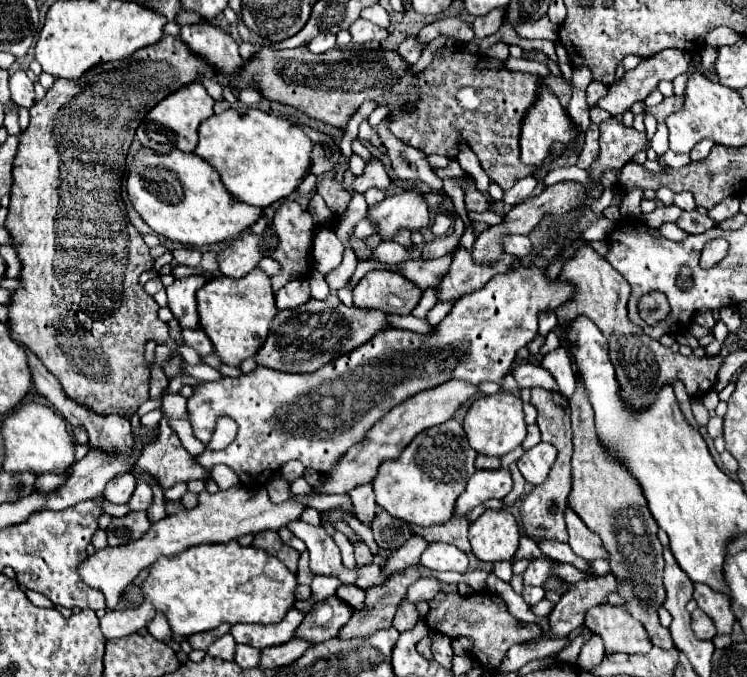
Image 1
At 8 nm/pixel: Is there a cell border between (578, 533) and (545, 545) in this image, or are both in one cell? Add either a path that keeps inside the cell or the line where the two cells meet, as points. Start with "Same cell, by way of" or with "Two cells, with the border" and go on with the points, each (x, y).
Two cells, with the border (568, 542), (575, 555), (578, 555), (580, 558), (583, 558), (585, 559), (585, 561), (591, 563)

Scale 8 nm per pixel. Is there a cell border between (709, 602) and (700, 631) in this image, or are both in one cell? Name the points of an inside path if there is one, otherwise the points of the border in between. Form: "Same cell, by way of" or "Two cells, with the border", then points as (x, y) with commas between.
Two cells, with the border (697, 608), (703, 610), (707, 615), (709, 615), (709, 617), (711, 617), (712, 622), (716, 625), (716, 630), (718, 634)

